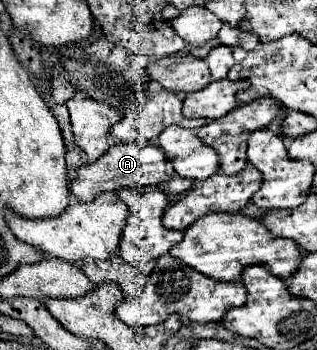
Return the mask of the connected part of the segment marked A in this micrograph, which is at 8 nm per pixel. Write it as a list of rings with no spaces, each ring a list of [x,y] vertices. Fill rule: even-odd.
[[[137,142],[127,144],[115,144],[105,154],[97,158],[93,164],[85,164],[77,168],[73,180],[71,180],[71,194],[81,202],[91,202],[101,192],[113,192],[119,188],[143,188],[143,186],[157,186],[163,180],[171,180],[175,174],[171,162],[167,162],[167,156],[159,146],[147,144],[139,146]]]

